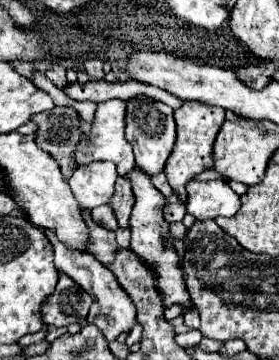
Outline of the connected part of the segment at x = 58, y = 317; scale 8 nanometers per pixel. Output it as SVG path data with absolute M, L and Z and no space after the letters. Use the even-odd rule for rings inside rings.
M60 273L58 285L50 297L42 303L42 319L54 327L68 327L70 323L82 323L90 311L92 297L82 291L68 275Z

